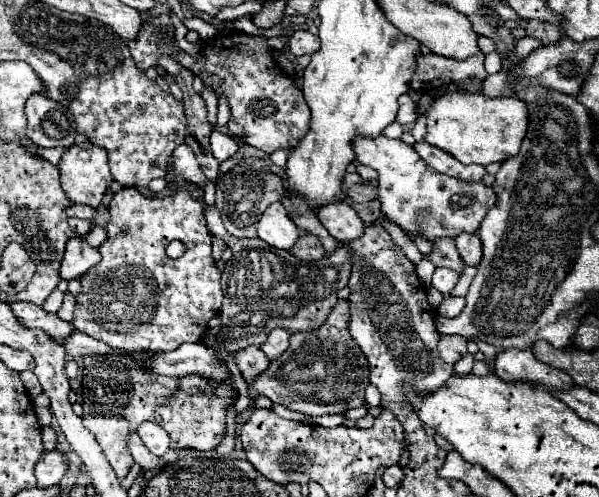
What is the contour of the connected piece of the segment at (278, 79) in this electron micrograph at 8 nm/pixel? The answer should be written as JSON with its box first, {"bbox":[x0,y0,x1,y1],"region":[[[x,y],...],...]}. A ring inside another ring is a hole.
{"bbox":[166,32,310,154],"region":[[[232,32],[228,36],[208,40],[202,48],[200,60],[172,46],[166,46],[166,54],[174,54],[174,58],[178,58],[178,62],[182,62],[182,66],[190,68],[194,74],[200,72],[204,82],[214,86],[216,94],[226,94],[232,108],[228,130],[250,146],[272,154],[280,148],[296,148],[308,134],[310,108],[292,78],[276,66],[264,36]]]}

